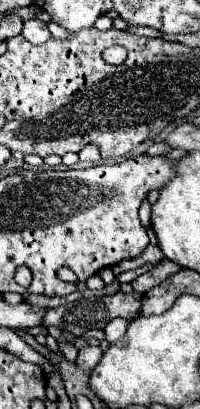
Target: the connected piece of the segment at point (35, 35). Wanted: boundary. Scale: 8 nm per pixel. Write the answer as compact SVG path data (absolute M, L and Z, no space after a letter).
M30 19L30 21L24 21L24 29L22 29L22 35L34 43L34 45L42 45L50 39L50 31L46 27L44 21L40 19Z

